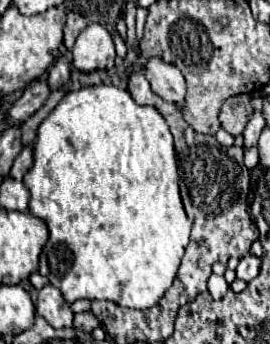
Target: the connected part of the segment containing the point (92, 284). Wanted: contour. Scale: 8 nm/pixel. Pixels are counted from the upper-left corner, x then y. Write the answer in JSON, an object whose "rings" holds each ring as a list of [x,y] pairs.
{"rings":[[[99,85],[99,87],[81,87],[79,91],[67,93],[59,105],[47,115],[47,119],[37,129],[37,139],[33,145],[35,153],[35,165],[27,175],[23,177],[23,183],[27,185],[31,199],[29,199],[29,213],[33,217],[39,217],[45,221],[49,229],[49,241],[41,251],[39,259],[39,273],[49,279],[49,285],[57,287],[67,303],[73,303],[77,299],[107,299],[117,305],[129,307],[129,309],[149,309],[153,307],[165,291],[171,287],[177,267],[181,263],[181,257],[185,253],[185,245],[189,243],[191,223],[185,215],[181,195],[179,195],[179,171],[177,171],[177,159],[173,149],[173,135],[161,117],[161,113],[155,107],[149,105],[137,105],[129,91],[119,89],[115,85]]]}

